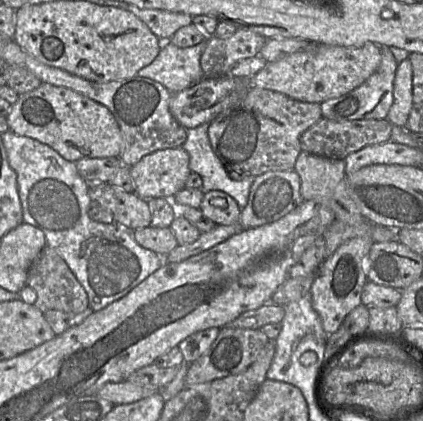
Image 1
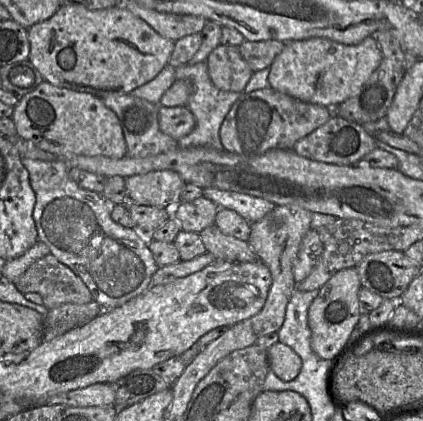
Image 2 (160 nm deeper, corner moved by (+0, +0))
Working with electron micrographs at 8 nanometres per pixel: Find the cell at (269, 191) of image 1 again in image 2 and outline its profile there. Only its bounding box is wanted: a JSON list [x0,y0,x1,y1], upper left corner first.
[248,205,313,337]

